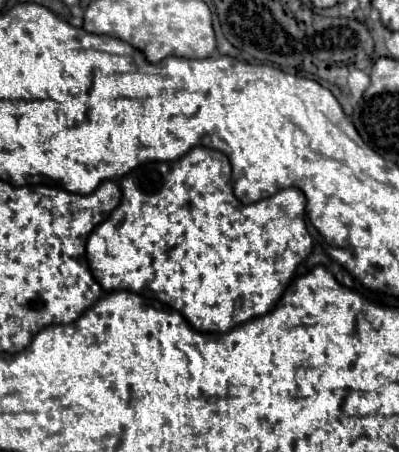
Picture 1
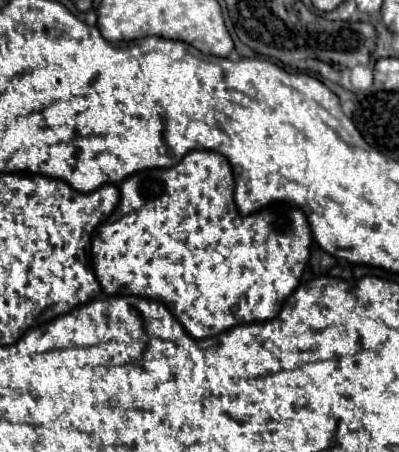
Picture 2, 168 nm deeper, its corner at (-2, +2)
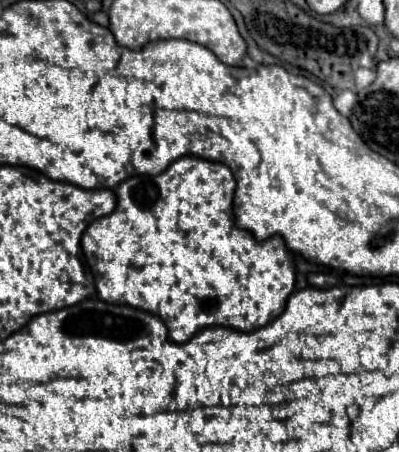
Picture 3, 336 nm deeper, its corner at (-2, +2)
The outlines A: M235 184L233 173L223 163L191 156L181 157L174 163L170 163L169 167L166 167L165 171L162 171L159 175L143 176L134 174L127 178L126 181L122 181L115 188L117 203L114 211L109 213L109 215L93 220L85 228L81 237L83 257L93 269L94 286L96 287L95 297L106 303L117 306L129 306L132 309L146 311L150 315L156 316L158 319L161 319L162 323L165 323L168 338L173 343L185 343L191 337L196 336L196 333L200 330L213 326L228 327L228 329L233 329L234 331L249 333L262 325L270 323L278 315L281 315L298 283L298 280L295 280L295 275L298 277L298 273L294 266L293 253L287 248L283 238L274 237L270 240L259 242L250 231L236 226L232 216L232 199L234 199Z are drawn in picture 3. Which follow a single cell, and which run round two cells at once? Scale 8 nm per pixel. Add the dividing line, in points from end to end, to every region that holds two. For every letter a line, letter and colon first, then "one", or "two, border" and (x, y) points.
A: one

